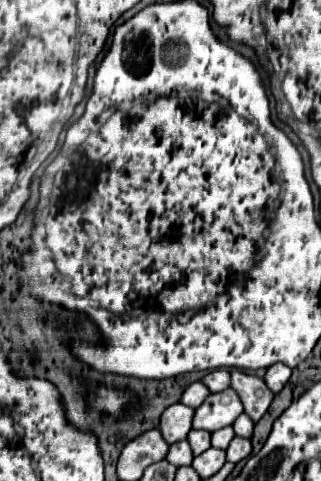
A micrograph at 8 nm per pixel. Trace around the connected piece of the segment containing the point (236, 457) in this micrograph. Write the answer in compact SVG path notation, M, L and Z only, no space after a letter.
M234 437L226 449L226 459L232 461L232 463L238 463L242 459L246 459L252 451L252 445L250 445L250 439L242 439L242 437Z

